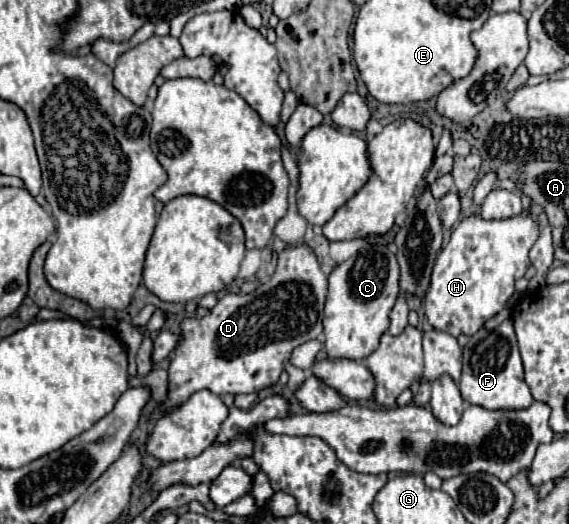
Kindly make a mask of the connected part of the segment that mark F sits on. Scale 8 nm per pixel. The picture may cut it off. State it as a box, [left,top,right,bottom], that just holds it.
[459,317,533,409]

